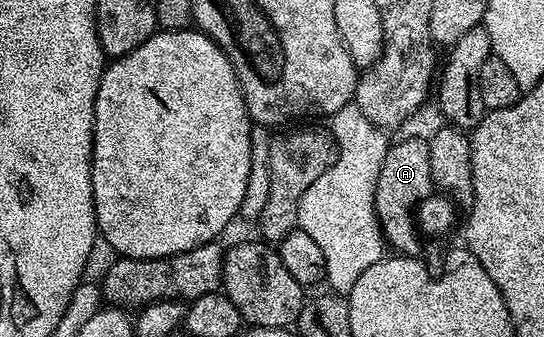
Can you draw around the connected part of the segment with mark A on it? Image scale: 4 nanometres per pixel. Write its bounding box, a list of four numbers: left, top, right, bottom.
[374,136,434,257]

